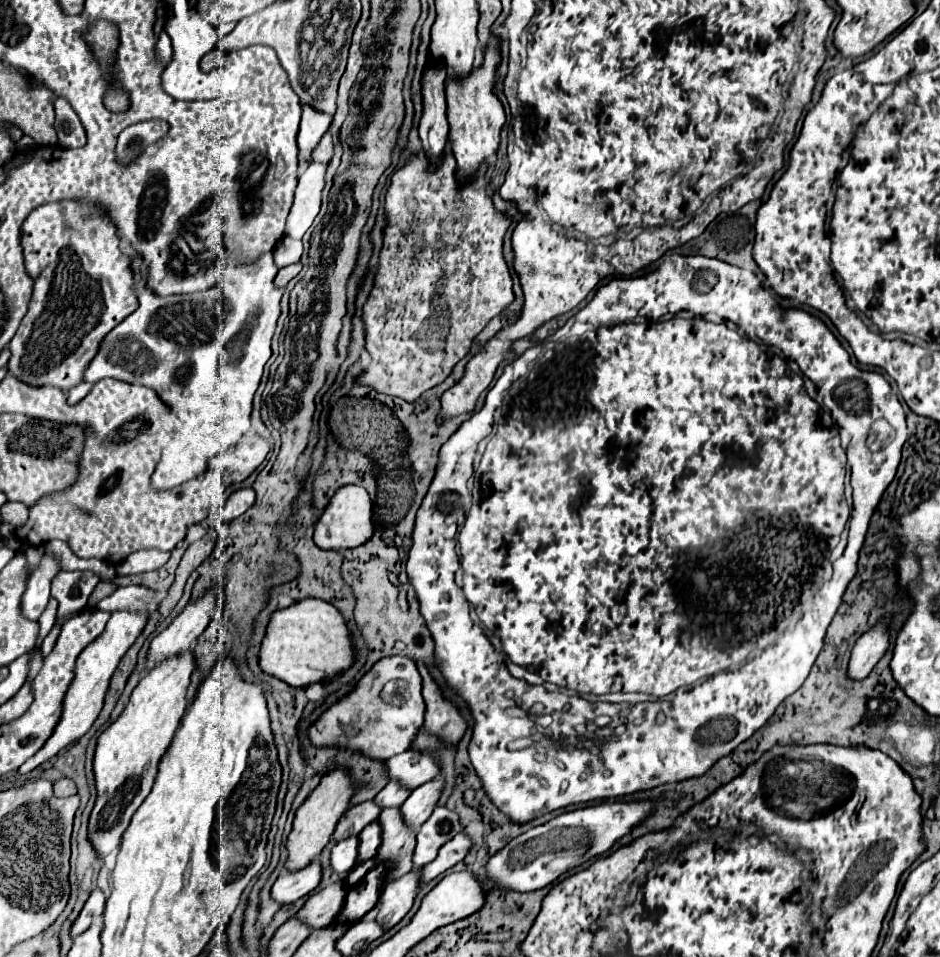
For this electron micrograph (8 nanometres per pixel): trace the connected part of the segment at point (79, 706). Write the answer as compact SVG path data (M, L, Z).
M114 611L110 615L110 621L108 621L104 633L94 641L94 645L86 647L78 657L76 677L74 677L74 681L72 681L72 685L64 697L64 711L62 711L60 723L56 725L52 737L46 741L46 745L34 757L30 757L26 763L22 763L22 767L18 769L20 775L26 775L26 773L34 771L38 765L42 765L44 761L52 759L62 749L66 749L70 743L78 741L92 727L92 723L98 719L98 715L102 711L110 679L112 679L120 659L126 655L126 651L132 647L136 637L142 633L146 621L148 621L146 611Z

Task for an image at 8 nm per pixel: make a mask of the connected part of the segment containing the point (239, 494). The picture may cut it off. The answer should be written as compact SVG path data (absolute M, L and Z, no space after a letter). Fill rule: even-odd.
M238 489L230 495L230 499L226 501L224 509L222 509L222 515L220 515L220 523L230 523L234 521L236 517L240 517L242 513L246 513L256 501L256 495L254 495L254 489Z

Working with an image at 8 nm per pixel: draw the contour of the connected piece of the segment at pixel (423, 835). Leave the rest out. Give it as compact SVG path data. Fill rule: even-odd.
M436 807L430 819L420 827L420 833L416 837L414 869L420 869L430 861L434 861L434 857L438 855L438 849L460 831L462 827L460 827L458 815L446 807Z

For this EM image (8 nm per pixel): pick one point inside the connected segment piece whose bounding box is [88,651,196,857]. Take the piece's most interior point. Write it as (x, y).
(127, 754)

